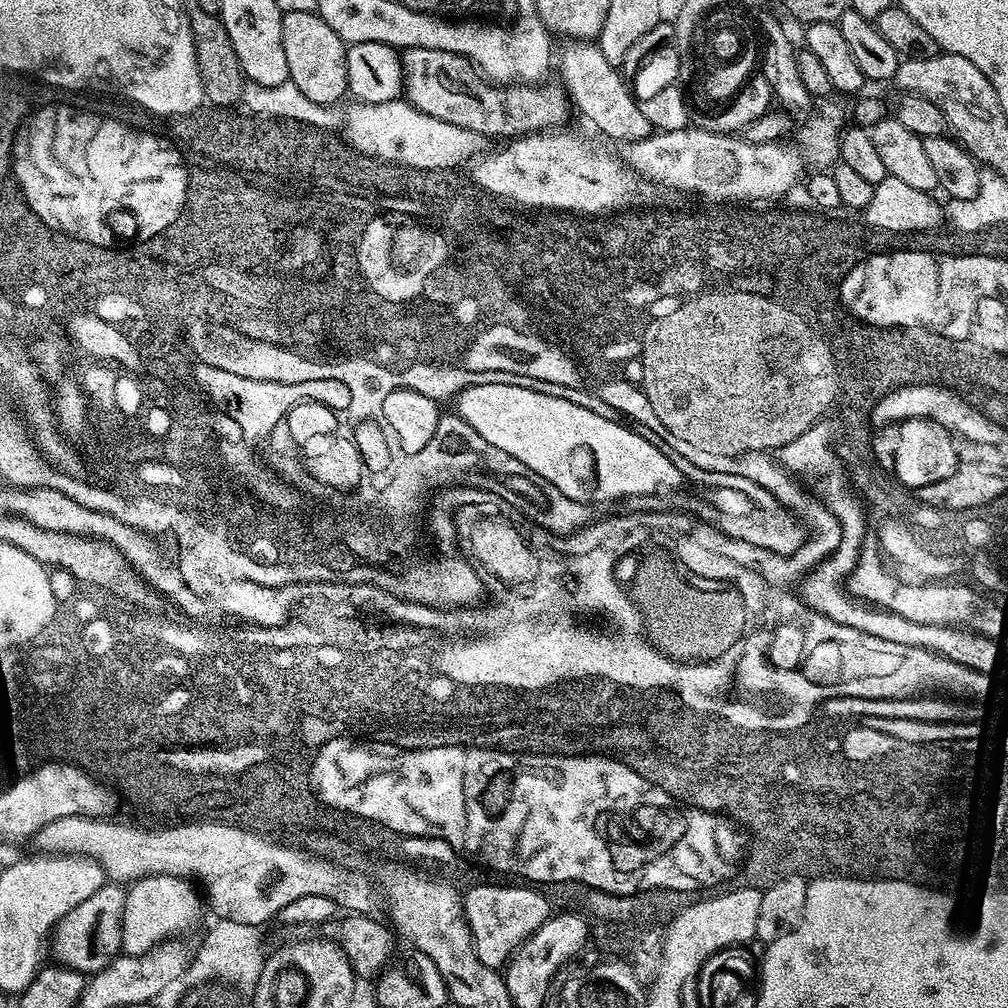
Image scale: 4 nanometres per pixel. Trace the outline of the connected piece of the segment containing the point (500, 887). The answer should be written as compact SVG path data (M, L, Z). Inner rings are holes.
M507 883L477 884L463 893L464 919L472 932L472 942L478 958L497 970L503 969L518 947L543 926L553 915L554 909L548 905L543 891L532 886L507 888ZM536 891L536 892L535 892Z

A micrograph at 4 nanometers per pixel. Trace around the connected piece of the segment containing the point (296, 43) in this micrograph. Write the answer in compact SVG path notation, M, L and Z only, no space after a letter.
M319 11L282 15L282 50L286 50L286 66L291 87L310 102L339 104L349 95L349 45L320 17Z

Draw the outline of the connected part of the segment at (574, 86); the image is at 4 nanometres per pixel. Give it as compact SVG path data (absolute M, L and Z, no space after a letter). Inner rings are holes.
M573 39L564 48L564 53L559 53L558 68L560 76L564 79L563 91L567 99L576 103L576 108L597 128L597 133L603 134L611 141L629 140L635 142L644 140L652 135L652 123L642 114L640 105L629 87L620 75L617 65L606 62L599 43L586 40ZM572 99L572 100L571 100ZM600 131L600 132L599 132ZM608 135L608 136L607 136Z

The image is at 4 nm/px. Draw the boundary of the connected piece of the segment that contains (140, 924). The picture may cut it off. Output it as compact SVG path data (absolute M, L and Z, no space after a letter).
M147 875L137 879L127 889L121 926L123 955L145 956L152 948L190 931L200 918L200 898L197 885L183 876Z

